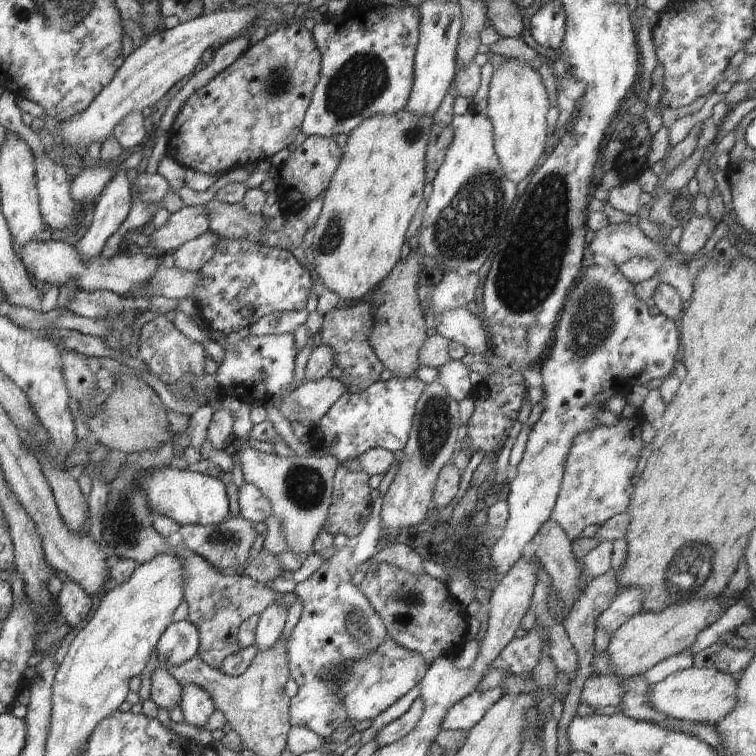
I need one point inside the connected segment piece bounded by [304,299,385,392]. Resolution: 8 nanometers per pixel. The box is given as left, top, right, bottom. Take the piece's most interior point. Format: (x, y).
(345, 331)

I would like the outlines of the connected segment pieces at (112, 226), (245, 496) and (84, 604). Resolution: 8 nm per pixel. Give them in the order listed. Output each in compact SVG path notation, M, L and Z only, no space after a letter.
M116 171L113 179L106 183L105 189L97 196L90 227L74 245L83 259L100 255L106 240L126 220L132 200L132 185L126 177L127 171Z
M245 483L238 489L239 514L253 524L265 522L272 516L270 501L253 484Z
M74 581L63 584L61 593L57 596L57 605L61 608L61 620L73 630L88 616L92 601L82 587Z

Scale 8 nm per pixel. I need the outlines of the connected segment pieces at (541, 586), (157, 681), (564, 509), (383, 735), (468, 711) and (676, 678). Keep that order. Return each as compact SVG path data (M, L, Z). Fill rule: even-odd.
M539 569L537 573L537 583L531 600L531 608L535 612L535 625L523 638L514 637L504 648L503 651L489 664L492 668L500 668L504 672L511 674L531 673L536 666L540 653L546 653L554 661L560 673L564 673L572 682L578 670L578 657L572 646L570 637L561 624L557 624L555 617L549 611L547 605L547 594L551 586L550 575Z
M164 666L156 667L150 676L150 699L167 711L179 705L182 689Z
M638 408L638 415L632 419L623 419L619 414L620 422L616 425L598 425L574 437L559 496L551 512L551 518L558 521L571 541L581 537L580 533L586 526L604 524L627 510L634 488L632 476L641 468L644 458L641 457L644 416L639 415L640 412Z
M417 697L412 703L411 707L401 717L391 722L381 731L376 734L374 740L383 747L384 745L396 742L404 738L409 732L412 732L422 718L424 710L424 703L422 697Z
M502 686L485 692L473 692L454 704L446 713L440 726L441 731L455 731L462 729L465 732L471 729L484 714L504 694Z
M696 666L675 672L651 686L651 705L664 714L683 721L717 725L737 705L737 679L718 669Z

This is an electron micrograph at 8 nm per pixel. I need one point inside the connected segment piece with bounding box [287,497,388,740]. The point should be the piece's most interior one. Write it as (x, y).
(338, 624)

